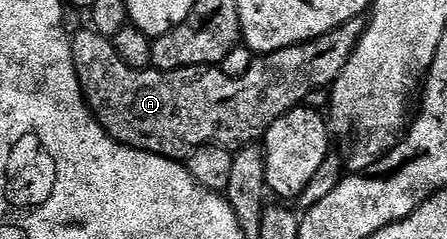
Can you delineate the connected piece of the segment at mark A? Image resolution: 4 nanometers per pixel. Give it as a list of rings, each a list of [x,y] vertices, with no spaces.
[[[361,18],[348,20],[346,24],[340,24],[335,30],[313,40],[262,55],[254,59],[247,74],[242,76],[228,76],[217,66],[180,68],[170,72],[160,72],[152,66],[132,68],[123,62],[123,58],[119,58],[110,37],[101,36],[89,26],[82,32],[72,33],[71,43],[77,77],[81,79],[85,98],[109,135],[129,148],[138,148],[181,162],[190,152],[205,144],[218,144],[230,150],[256,145],[264,137],[265,131],[279,118],[283,118],[283,114],[304,105],[311,90],[329,88],[336,82],[343,66],[347,66],[347,58],[351,58],[355,46],[365,33],[365,25],[366,21]]]

